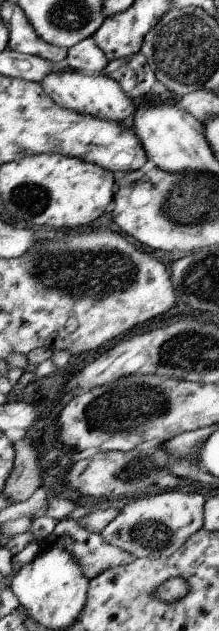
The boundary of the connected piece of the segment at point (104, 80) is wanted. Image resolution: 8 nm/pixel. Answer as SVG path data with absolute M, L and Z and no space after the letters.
M53 72L41 82L41 92L45 92L57 106L77 112L81 116L91 116L95 120L107 120L117 124L131 124L135 114L135 102L125 96L117 84L117 76L89 76L79 72Z

